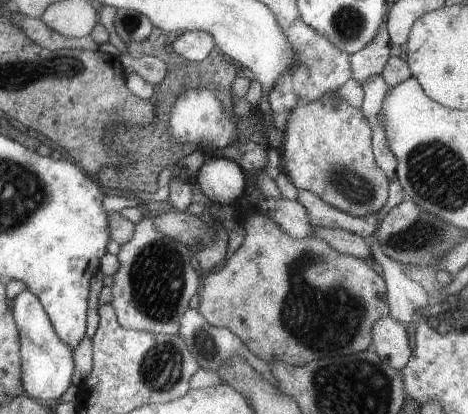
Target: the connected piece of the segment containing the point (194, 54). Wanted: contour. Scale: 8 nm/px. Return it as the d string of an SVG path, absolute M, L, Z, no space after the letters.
M183 31L172 42L175 52L188 61L202 61L216 48L212 34L205 31Z

